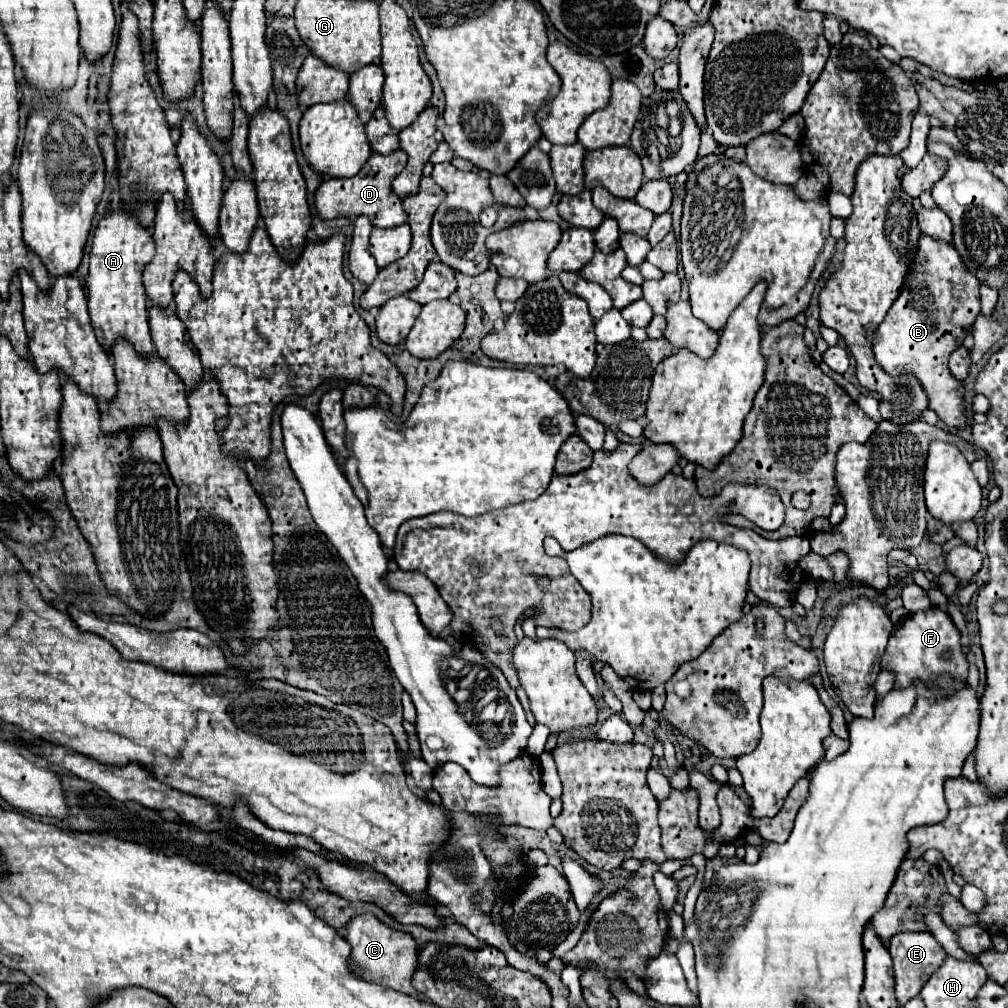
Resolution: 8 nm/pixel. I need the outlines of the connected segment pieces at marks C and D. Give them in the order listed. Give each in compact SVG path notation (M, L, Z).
M363 914L363 916L353 918L347 924L345 940L353 948L351 950L351 960L353 960L351 968L357 974L361 974L363 978L369 978L373 982L385 984L385 986L389 986L393 990L399 990L403 994L409 994L409 996L415 996L415 998L423 998L411 986L413 970L417 970L417 944L415 944L411 934L397 932L397 930L385 926L373 914Z
M395 150L389 156L371 154L365 168L357 176L323 180L315 192L317 214L323 220L333 220L341 216L347 216L347 218L367 216L375 228L395 228L395 226L405 224L407 214L401 206L401 198L395 196L391 190L391 182L405 168L405 162L407 162L407 154L403 150Z

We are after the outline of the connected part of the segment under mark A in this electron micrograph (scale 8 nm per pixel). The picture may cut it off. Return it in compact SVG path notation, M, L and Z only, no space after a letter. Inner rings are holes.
M123 210L109 212L97 226L91 258L89 258L89 276L87 276L87 294L89 294L89 316L95 330L95 336L105 352L111 352L115 342L123 338L137 350L141 356L151 356L155 346L149 334L147 318L147 296L141 282L141 270L153 260L155 242L149 230L137 224L131 214Z

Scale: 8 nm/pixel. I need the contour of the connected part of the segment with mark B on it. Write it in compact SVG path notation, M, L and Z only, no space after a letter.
M921 236L905 286L875 332L873 352L877 364L893 376L903 372L917 376L929 396L929 408L937 412L941 422L953 428L965 428L967 414L965 388L949 370L949 354L957 350L957 346L963 346L967 330L975 324L979 312L977 276L965 270L953 246Z

